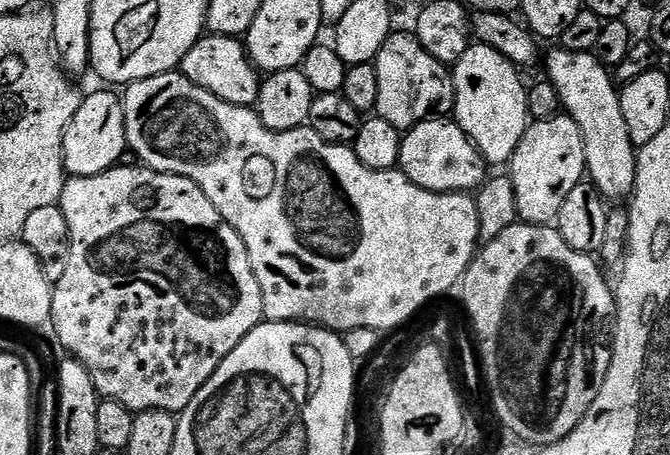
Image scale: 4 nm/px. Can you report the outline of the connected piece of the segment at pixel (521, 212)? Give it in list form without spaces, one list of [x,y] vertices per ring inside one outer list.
[[[567,114],[532,120],[522,134],[522,142],[518,142],[518,150],[512,155],[510,175],[514,182],[517,217],[525,224],[551,225],[570,190],[581,184],[586,176],[582,130],[578,130]]]

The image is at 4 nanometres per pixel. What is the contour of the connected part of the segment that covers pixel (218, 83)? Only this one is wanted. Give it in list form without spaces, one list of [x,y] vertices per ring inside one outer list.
[[[211,34],[201,36],[198,43],[190,46],[190,54],[182,58],[179,71],[187,80],[194,82],[194,86],[234,106],[252,108],[257,98],[260,97],[261,73],[253,66],[245,45],[235,36],[213,36]]]

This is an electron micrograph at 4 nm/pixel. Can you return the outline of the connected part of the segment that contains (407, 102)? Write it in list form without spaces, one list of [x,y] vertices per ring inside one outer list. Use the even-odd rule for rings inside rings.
[[[393,31],[386,38],[382,50],[378,50],[374,63],[378,74],[378,102],[374,112],[390,122],[390,126],[407,130],[423,120],[451,113],[455,109],[456,95],[449,65],[438,62],[438,58],[430,58],[415,35]]]

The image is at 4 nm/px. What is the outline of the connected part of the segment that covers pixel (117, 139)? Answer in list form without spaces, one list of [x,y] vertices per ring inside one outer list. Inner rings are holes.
[[[115,91],[92,92],[85,95],[80,101],[74,118],[66,126],[64,131],[64,170],[68,176],[97,176],[103,172],[109,172],[121,163],[120,160],[129,151],[126,138],[126,122],[124,121],[124,101]]]

